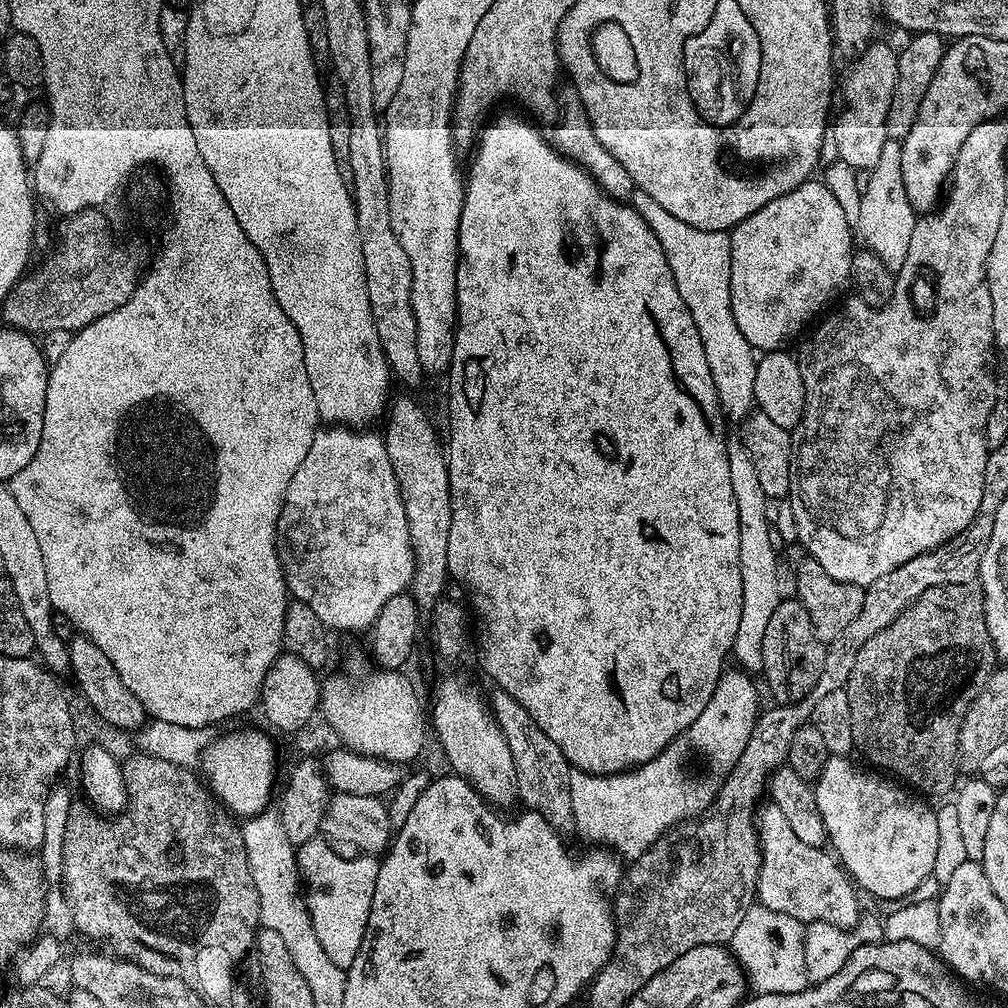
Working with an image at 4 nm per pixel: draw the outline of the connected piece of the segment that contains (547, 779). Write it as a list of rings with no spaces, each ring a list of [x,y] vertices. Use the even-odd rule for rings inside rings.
[[[495,689],[493,693],[490,707],[510,746],[510,752],[514,755],[519,801],[527,811],[537,813],[549,822],[560,835],[572,834],[576,829],[576,823],[570,795],[571,764],[520,702],[506,694],[504,689]]]

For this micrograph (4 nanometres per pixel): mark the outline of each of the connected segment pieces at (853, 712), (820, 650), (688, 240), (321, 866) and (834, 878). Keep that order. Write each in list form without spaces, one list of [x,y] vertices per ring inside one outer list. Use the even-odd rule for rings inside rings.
[[[979,583],[938,585],[926,590],[857,652],[846,685],[855,751],[860,751],[870,763],[877,764],[872,765],[877,769],[885,768],[880,770],[893,772],[888,773],[893,777],[901,776],[896,778],[917,793],[929,792],[932,796],[951,793],[958,784],[956,776],[964,715],[988,683],[988,677],[997,664],[996,648],[992,644],[990,630],[986,630],[984,595]]]
[[[781,599],[762,638],[762,679],[768,683],[777,705],[796,705],[805,699],[814,686],[818,685],[823,663],[826,662],[827,647],[820,641],[818,634],[814,634],[814,626],[810,622],[810,614],[806,614],[806,606],[802,606],[799,599],[791,599]]]
[[[639,190],[633,192],[630,204],[644,219],[646,226],[654,230],[654,238],[662,242],[662,250],[666,254],[666,262],[670,262],[678,294],[682,294],[682,302],[686,302],[694,318],[694,326],[698,326],[698,338],[702,338],[702,350],[706,350],[706,363],[710,366],[710,374],[714,378],[720,407],[728,410],[728,400],[733,400],[736,396],[738,367],[736,352],[748,354],[753,351],[750,342],[746,342],[746,334],[738,330],[738,322],[734,322],[732,313],[730,302],[732,237],[727,232],[698,230],[682,222],[682,218],[674,218],[670,210],[663,208],[659,202],[654,202],[650,194]]]
[[[323,838],[307,840],[296,848],[296,861],[300,867],[306,903],[314,934],[322,942],[322,950],[336,965],[347,970],[362,946],[370,906],[374,902],[374,882],[378,882],[380,860],[374,856],[346,858],[340,856]]]
[[[765,803],[759,809],[758,831],[763,850],[760,881],[756,887],[759,903],[770,910],[790,914],[805,925],[821,920],[846,929],[854,927],[862,915],[860,900],[856,897],[858,888],[839,859],[831,851],[801,842],[774,803]]]

